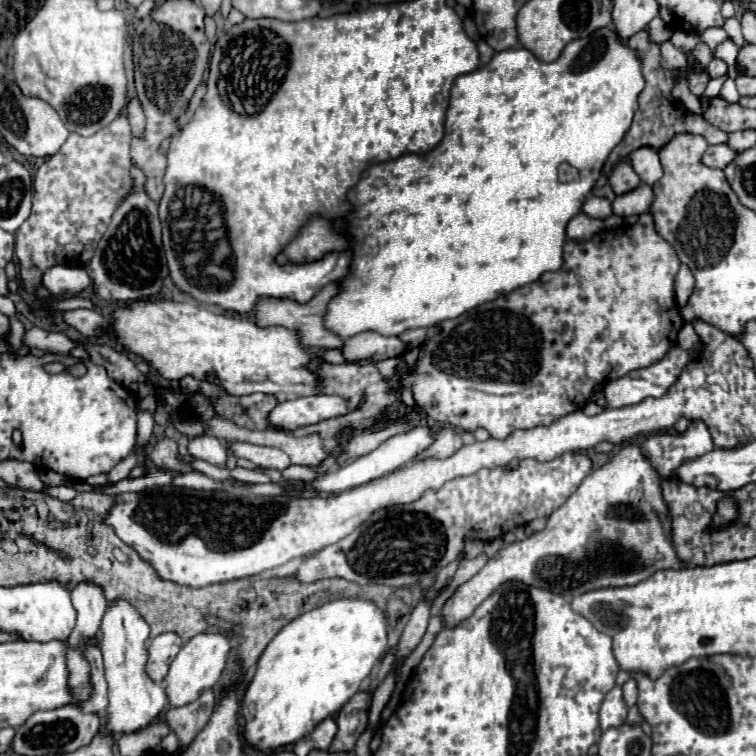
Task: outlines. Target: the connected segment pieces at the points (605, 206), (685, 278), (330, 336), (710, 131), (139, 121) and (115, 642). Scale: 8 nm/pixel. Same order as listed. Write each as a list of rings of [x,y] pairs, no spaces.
[[[590,196],[590,198],[584,202],[582,212],[586,212],[586,214],[588,214],[588,216],[592,216],[592,218],[606,220],[608,216],[612,216],[612,204],[610,204],[606,198]]]
[[[682,264],[680,270],[678,270],[678,274],[676,274],[676,284],[674,284],[676,302],[678,302],[680,308],[686,304],[688,296],[692,294],[692,288],[694,288],[694,276],[692,276],[690,268],[686,264]]]
[[[328,284],[316,298],[312,298],[308,304],[296,304],[292,300],[274,300],[274,298],[266,298],[266,300],[260,300],[256,310],[254,310],[254,320],[256,324],[260,326],[286,326],[286,328],[296,328],[300,330],[300,336],[302,336],[302,342],[304,346],[312,346],[312,348],[342,348],[344,346],[344,338],[340,338],[338,334],[330,332],[326,326],[324,326],[324,318],[326,318],[326,312],[328,312],[328,302],[338,296],[342,290],[340,284]]]
[[[640,32],[644,36],[632,36],[628,38],[628,46],[636,48],[640,58],[642,58],[642,68],[644,68],[644,78],[646,78],[646,88],[640,94],[640,110],[634,116],[632,128],[628,130],[628,134],[624,136],[624,140],[612,150],[612,154],[608,156],[608,162],[604,166],[604,174],[610,176],[612,168],[618,162],[630,162],[628,156],[636,150],[636,148],[644,148],[650,146],[654,150],[664,148],[664,144],[668,144],[676,134],[698,134],[704,136],[708,140],[708,144],[726,144],[728,142],[728,134],[718,130],[716,126],[712,126],[710,122],[706,122],[704,116],[700,114],[690,114],[686,110],[686,106],[682,104],[682,100],[672,96],[672,88],[678,84],[680,78],[680,70],[664,70],[662,66],[662,54],[660,54],[660,44],[652,42],[650,36],[646,36],[648,32]]]
[[[138,98],[128,100],[128,120],[130,120],[130,126],[132,126],[132,134],[140,136],[144,132],[144,112],[140,108]]]
[[[112,600],[108,602],[106,614],[102,618],[102,640],[98,642],[102,656],[104,656],[104,672],[108,682],[108,698],[110,704],[106,708],[106,714],[102,716],[104,730],[112,734],[126,734],[126,732],[138,732],[146,728],[150,722],[154,722],[164,706],[168,704],[166,692],[162,686],[158,686],[154,680],[148,680],[148,674],[144,672],[148,662],[148,638],[150,638],[150,626],[128,604],[128,600]]]

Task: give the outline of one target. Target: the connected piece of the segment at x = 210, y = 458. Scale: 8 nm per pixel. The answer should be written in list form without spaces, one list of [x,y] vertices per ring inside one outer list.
[[[200,436],[200,438],[190,440],[188,450],[190,450],[190,454],[194,458],[206,460],[210,464],[218,464],[218,466],[224,466],[226,464],[226,448],[224,448],[224,442],[220,442],[214,436]]]

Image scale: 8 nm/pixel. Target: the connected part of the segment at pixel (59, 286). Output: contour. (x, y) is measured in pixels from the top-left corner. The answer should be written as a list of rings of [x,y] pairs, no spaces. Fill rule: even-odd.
[[[52,266],[42,276],[42,286],[50,290],[54,296],[70,298],[80,294],[84,288],[90,286],[90,278],[84,268],[74,266]]]

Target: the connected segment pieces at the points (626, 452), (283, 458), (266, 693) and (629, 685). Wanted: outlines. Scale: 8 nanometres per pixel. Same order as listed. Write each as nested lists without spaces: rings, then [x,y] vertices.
[[[626,444],[604,466],[596,468],[588,478],[584,478],[578,490],[556,512],[552,512],[542,532],[536,532],[522,542],[514,542],[500,548],[474,578],[462,584],[442,608],[444,624],[456,626],[462,620],[466,620],[476,610],[476,606],[482,600],[486,600],[506,580],[518,580],[530,586],[550,590],[560,596],[578,596],[596,588],[632,586],[650,578],[658,570],[686,566],[676,556],[674,544],[670,540],[672,518],[668,516],[668,506],[664,504],[660,482],[662,482],[662,476],[656,472],[648,456],[642,452],[642,446]]]
[[[230,442],[230,450],[234,452],[236,458],[252,460],[254,464],[258,464],[262,468],[284,470],[286,466],[290,466],[290,458],[282,450],[278,450],[278,448],[254,446],[254,444],[242,444],[242,442]]]
[[[362,598],[330,600],[286,624],[262,652],[256,674],[248,684],[242,702],[242,716],[246,720],[244,736],[248,744],[260,750],[294,744],[320,724],[320,720],[336,714],[358,692],[360,682],[370,674],[374,662],[386,652],[386,632],[388,620],[384,610],[372,600]]]
[[[628,680],[624,686],[622,686],[622,698],[624,702],[628,704],[628,708],[632,708],[636,704],[636,698],[638,698],[638,688],[636,688],[636,680]]]

